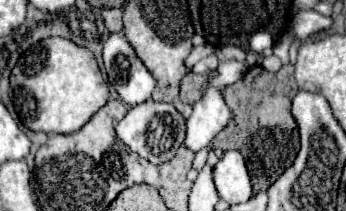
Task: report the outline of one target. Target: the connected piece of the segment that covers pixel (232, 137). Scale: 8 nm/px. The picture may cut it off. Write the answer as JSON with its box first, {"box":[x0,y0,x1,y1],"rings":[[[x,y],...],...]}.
{"box":[214,66,300,194],"rings":[[[254,66],[244,74],[244,78],[224,90],[224,98],[228,100],[234,118],[232,124],[228,124],[228,128],[224,128],[220,136],[216,136],[214,148],[238,150],[244,156],[254,194],[274,184],[276,178],[292,166],[300,150],[298,126],[294,116],[290,114],[292,98],[296,96],[296,92],[298,86],[292,66],[284,66],[278,74],[270,74],[262,66]]]}

